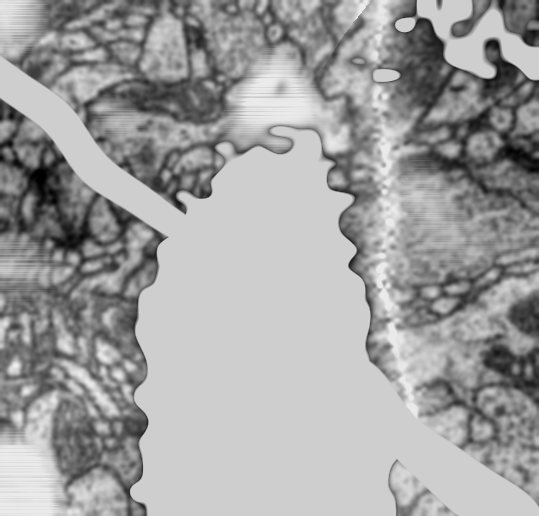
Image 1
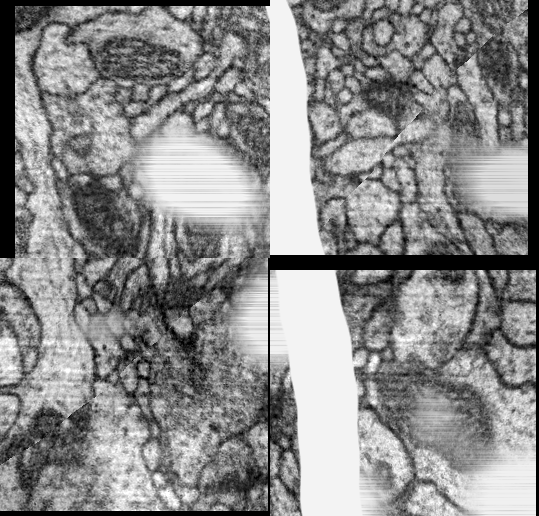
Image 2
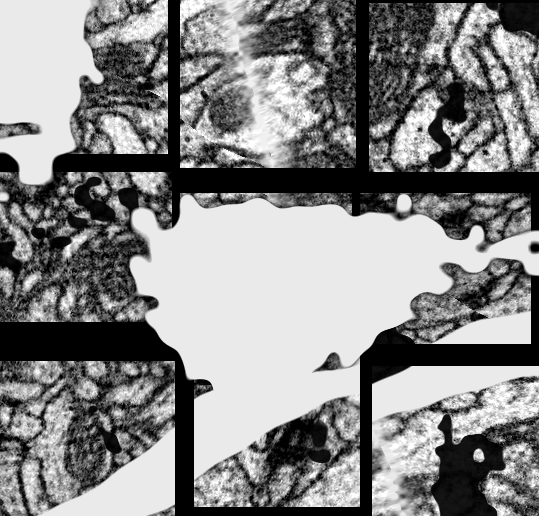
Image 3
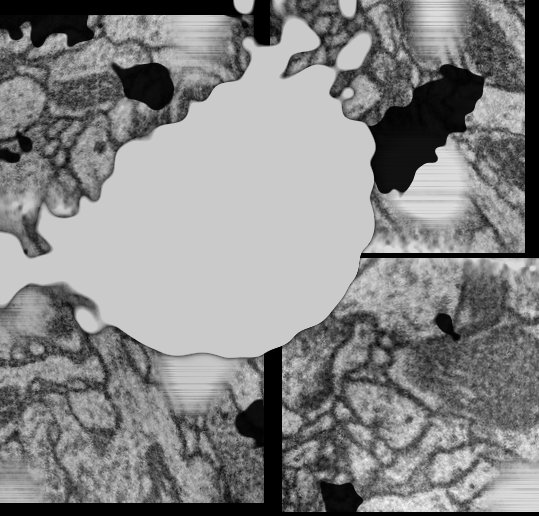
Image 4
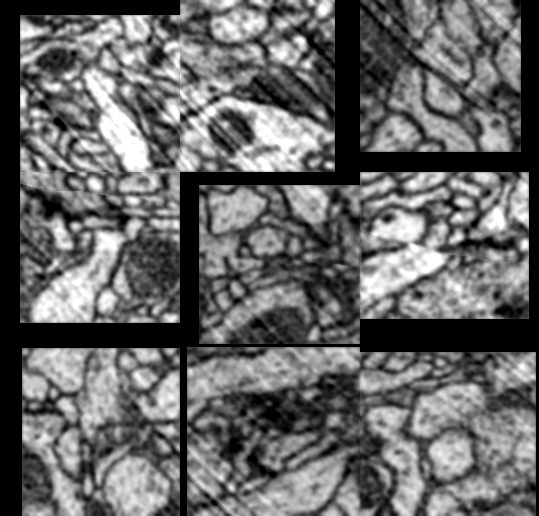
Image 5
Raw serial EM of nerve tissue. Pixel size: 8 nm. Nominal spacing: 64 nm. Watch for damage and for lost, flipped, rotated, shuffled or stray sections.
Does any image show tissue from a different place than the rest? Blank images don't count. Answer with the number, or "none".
none

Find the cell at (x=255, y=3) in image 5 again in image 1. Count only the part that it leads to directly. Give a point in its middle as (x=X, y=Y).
(x=274, y=34)

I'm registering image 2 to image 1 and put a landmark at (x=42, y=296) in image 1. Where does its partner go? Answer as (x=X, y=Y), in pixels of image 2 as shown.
(x=317, y=66)

